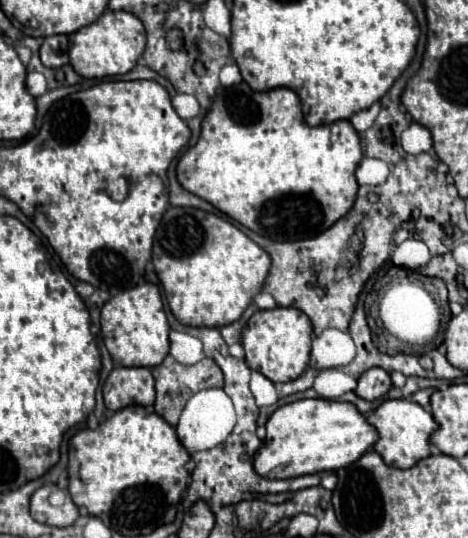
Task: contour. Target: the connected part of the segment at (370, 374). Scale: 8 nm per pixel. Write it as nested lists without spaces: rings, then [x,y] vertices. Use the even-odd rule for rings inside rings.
[[[379,367],[367,369],[365,373],[361,373],[361,377],[357,379],[357,389],[355,393],[367,401],[375,401],[379,397],[383,397],[391,387],[391,379],[389,373],[385,373]]]

